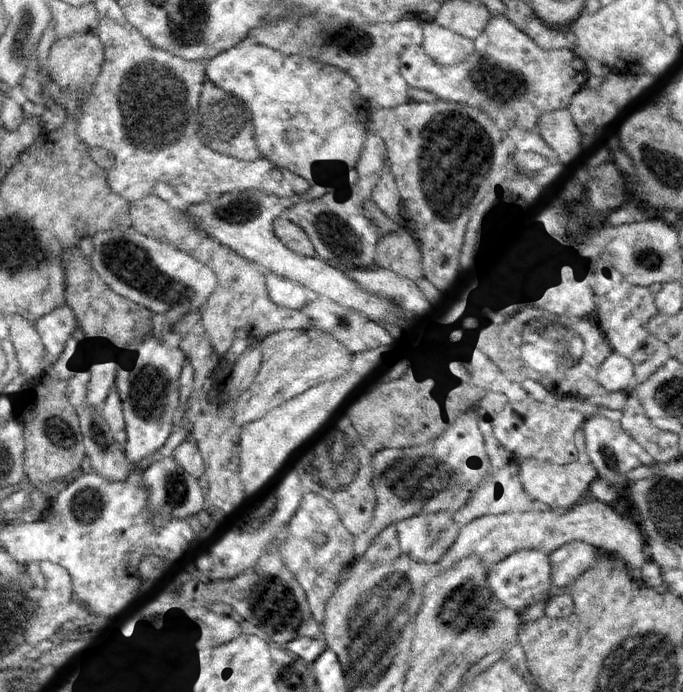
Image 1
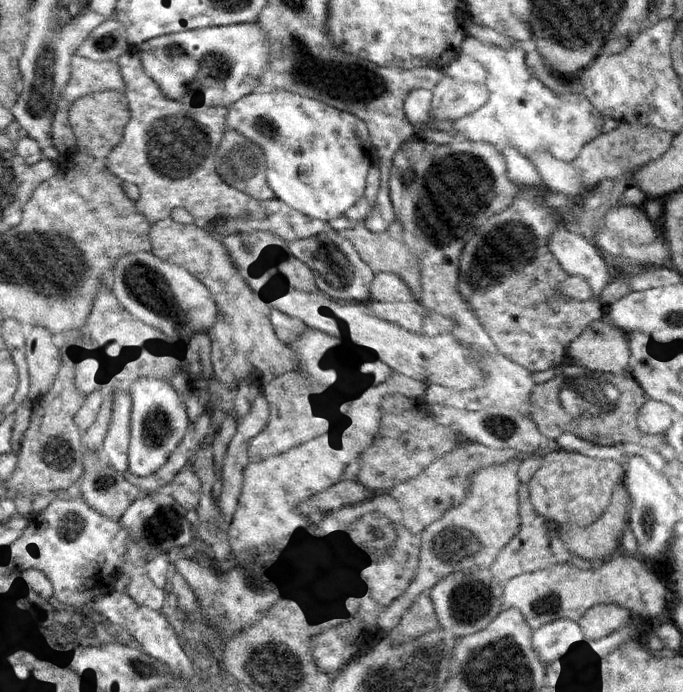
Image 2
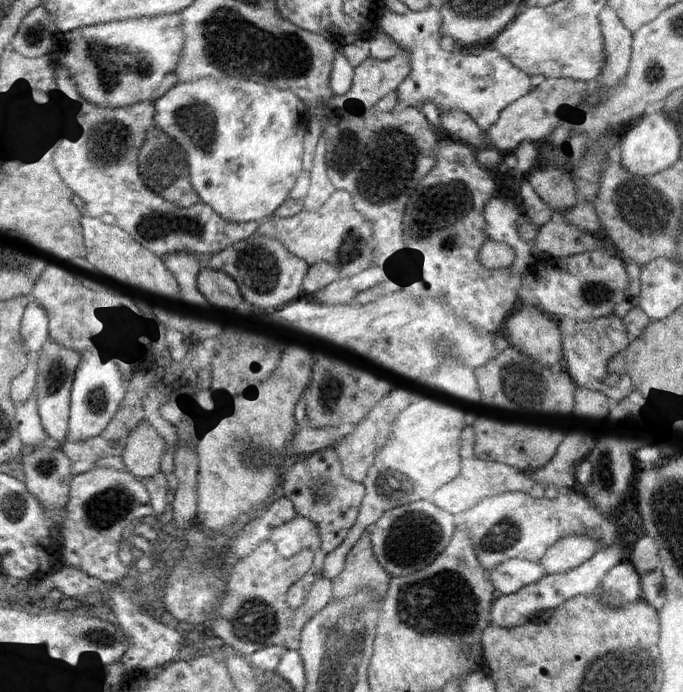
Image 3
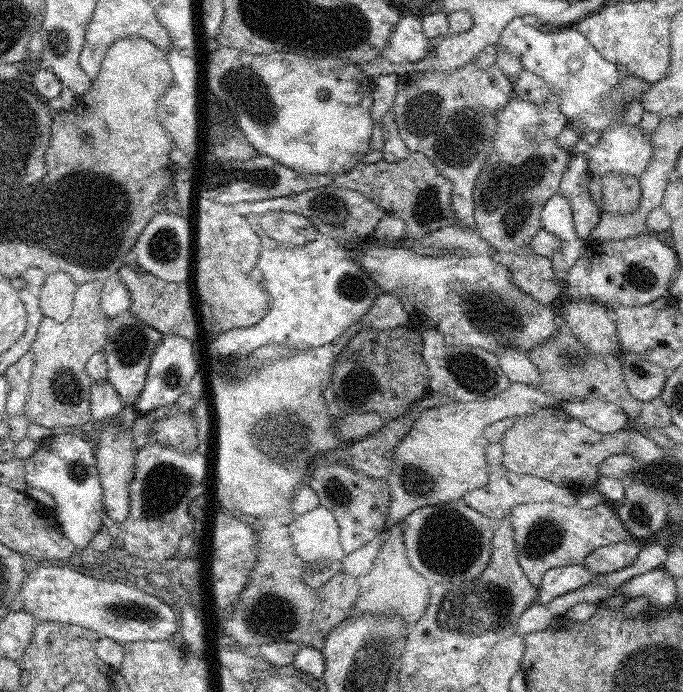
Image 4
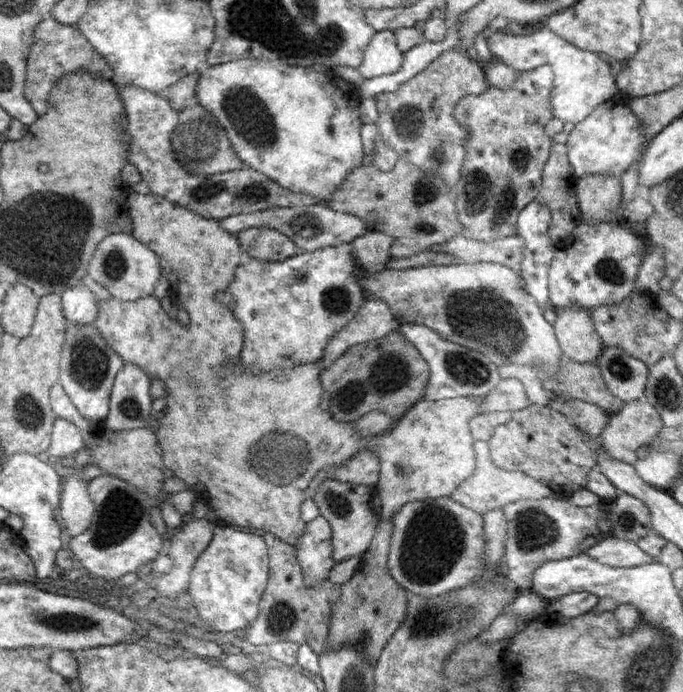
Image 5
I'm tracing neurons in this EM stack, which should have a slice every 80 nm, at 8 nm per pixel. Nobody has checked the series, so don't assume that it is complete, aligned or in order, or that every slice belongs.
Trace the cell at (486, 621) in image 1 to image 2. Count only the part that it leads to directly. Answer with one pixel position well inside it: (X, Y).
(495, 679)

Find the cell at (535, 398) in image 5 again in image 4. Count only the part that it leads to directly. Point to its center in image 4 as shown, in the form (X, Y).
(516, 365)

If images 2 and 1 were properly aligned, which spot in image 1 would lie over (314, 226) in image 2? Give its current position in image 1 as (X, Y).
(309, 192)

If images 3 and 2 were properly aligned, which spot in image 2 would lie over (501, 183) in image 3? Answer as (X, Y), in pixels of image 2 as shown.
(576, 225)

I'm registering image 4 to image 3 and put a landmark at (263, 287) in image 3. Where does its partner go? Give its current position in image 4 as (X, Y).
(339, 223)

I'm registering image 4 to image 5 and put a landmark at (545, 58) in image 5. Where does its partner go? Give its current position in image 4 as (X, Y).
(567, 65)

